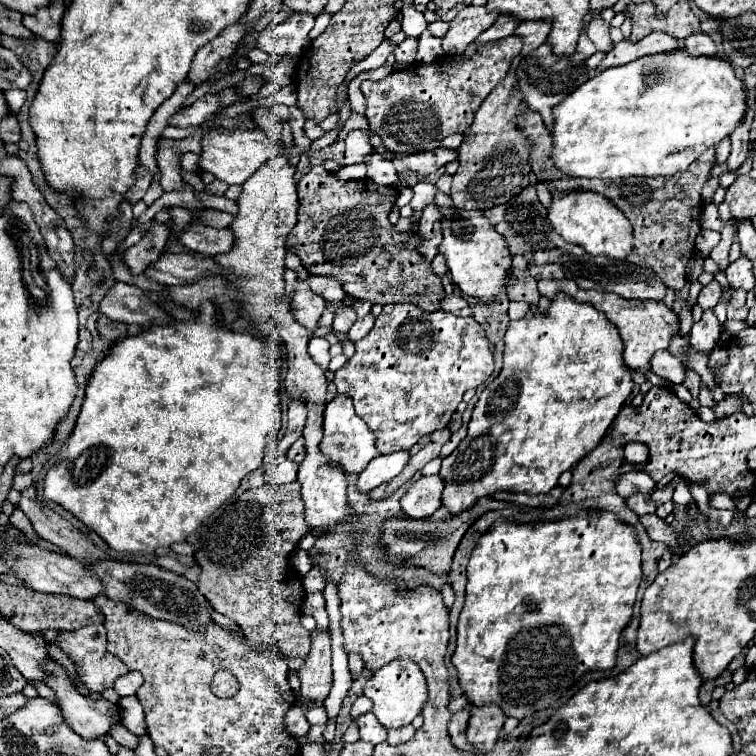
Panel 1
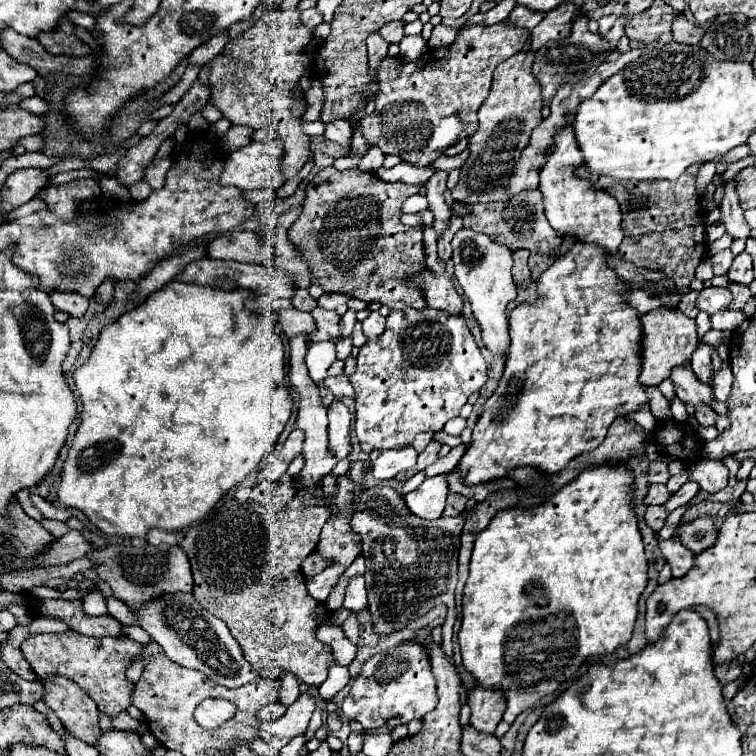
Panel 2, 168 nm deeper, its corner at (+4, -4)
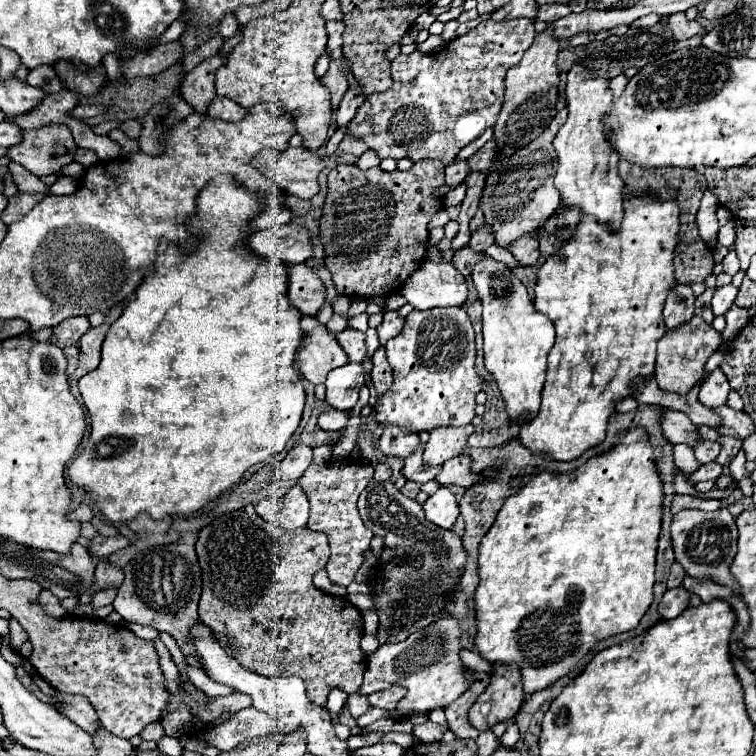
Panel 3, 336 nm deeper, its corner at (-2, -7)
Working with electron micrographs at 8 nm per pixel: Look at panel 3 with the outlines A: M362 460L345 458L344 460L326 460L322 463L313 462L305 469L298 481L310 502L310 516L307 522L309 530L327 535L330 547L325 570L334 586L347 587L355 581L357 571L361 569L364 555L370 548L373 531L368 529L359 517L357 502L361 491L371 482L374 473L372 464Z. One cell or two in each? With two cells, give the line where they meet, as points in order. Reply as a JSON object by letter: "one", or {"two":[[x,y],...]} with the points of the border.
{"A":"one"}

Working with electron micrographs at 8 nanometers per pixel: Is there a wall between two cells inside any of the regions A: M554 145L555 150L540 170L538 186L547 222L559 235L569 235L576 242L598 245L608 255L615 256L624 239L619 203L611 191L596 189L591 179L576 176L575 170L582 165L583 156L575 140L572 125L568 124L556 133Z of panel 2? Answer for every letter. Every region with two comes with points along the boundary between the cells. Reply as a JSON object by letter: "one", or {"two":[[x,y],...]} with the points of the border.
{"A":"one"}

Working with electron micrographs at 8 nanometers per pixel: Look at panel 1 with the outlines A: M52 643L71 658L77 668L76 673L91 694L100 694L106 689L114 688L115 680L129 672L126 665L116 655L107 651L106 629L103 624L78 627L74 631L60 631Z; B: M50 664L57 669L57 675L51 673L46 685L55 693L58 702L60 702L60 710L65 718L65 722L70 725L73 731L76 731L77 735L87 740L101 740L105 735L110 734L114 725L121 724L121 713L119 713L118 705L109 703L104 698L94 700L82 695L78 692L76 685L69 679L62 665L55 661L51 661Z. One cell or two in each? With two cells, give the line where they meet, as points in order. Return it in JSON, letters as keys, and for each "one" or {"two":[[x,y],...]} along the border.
{"A":"one","B":"one"}

